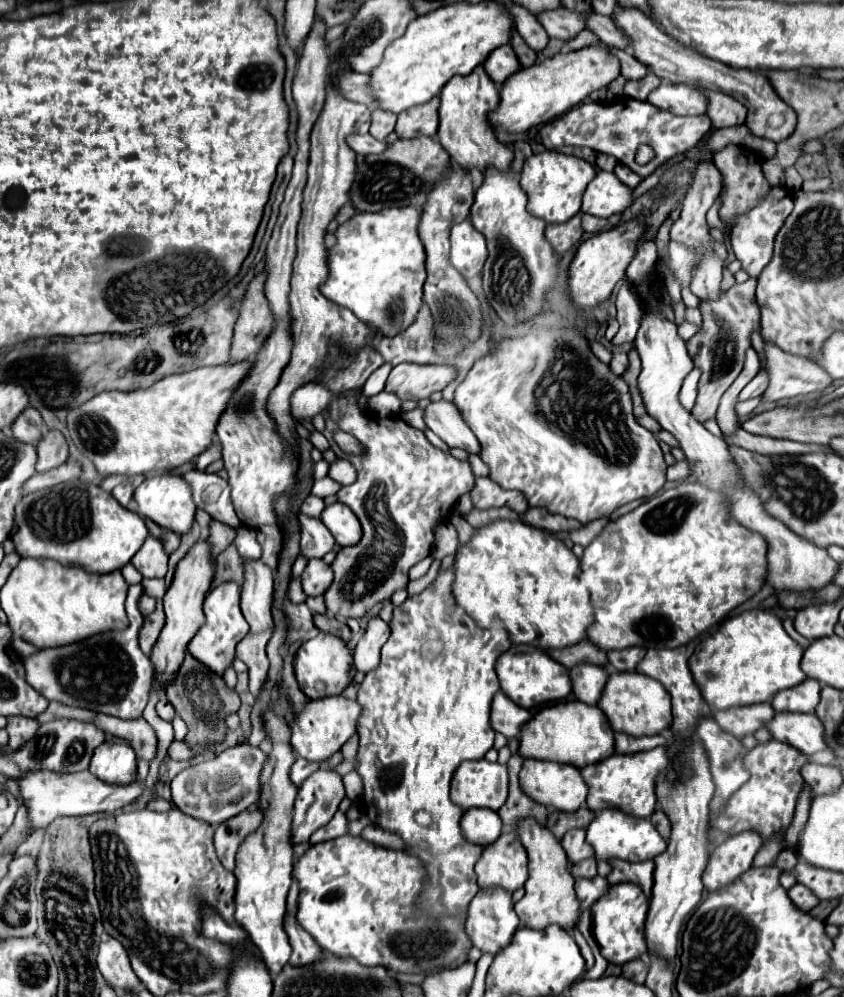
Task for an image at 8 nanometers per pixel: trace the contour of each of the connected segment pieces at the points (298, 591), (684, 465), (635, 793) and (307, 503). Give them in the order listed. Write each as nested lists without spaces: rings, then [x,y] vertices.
[[[292,578],[290,587],[288,587],[288,599],[292,603],[304,603],[306,601],[306,593],[304,593],[301,583],[301,578]]]
[[[678,461],[676,465],[668,467],[668,481],[692,481],[692,465],[688,461]]]
[[[654,747],[634,755],[612,755],[580,769],[584,783],[588,785],[588,807],[594,813],[600,809],[620,809],[634,817],[650,817],[656,809],[656,775],[670,765],[668,757],[666,747]]]
[[[308,495],[300,507],[300,511],[308,517],[320,517],[320,513],[324,511],[324,501],[320,497],[314,497],[314,495]]]

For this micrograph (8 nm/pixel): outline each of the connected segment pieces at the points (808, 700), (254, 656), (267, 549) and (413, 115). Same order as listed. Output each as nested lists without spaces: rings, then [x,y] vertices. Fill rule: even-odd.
[[[804,679],[794,689],[784,689],[774,695],[774,711],[792,711],[792,713],[812,713],[820,701],[820,683],[816,679]]]
[[[272,631],[268,633],[248,633],[238,645],[236,645],[236,657],[242,659],[250,669],[250,691],[252,695],[258,695],[260,687],[266,681],[268,673],[268,657],[266,657],[266,643],[272,637]]]
[[[276,523],[264,525],[258,529],[258,543],[262,545],[262,561],[266,565],[270,565],[272,569],[276,565],[276,555],[280,551],[280,543],[282,543],[280,535],[282,533],[280,533],[280,527]]]
[[[440,97],[428,101],[428,105],[416,105],[398,115],[396,133],[402,139],[414,139],[418,135],[434,135],[438,131],[438,103]]]

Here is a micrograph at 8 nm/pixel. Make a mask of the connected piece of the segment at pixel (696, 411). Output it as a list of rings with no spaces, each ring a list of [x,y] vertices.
[[[748,279],[742,285],[734,285],[728,291],[722,291],[716,301],[700,301],[698,309],[702,311],[702,329],[686,341],[688,353],[694,365],[702,371],[698,383],[698,401],[692,409],[692,415],[698,421],[708,421],[716,417],[720,397],[740,375],[744,367],[746,349],[752,347],[750,335],[760,327],[760,307],[756,307],[756,281]]]

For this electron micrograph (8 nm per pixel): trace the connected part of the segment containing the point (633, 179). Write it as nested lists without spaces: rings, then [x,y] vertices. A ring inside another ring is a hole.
[[[620,163],[614,167],[614,175],[616,175],[624,185],[628,185],[628,187],[632,187],[632,189],[636,189],[636,187],[640,185],[640,181],[642,181],[640,175],[632,173],[632,169],[628,169],[628,167],[620,165]]]

